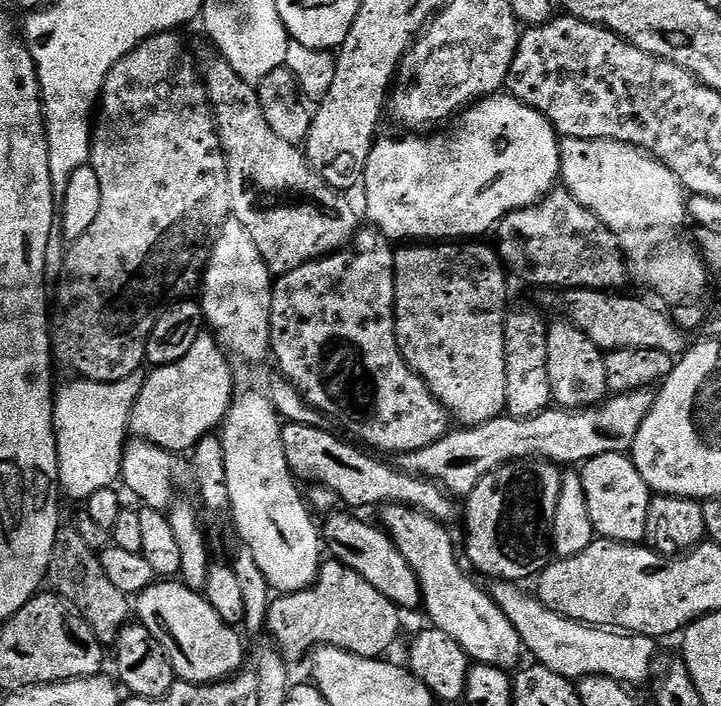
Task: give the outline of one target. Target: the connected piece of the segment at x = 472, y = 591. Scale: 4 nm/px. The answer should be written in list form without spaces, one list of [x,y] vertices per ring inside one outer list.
[[[386,504],[386,505],[383,505],[382,512],[384,512],[384,524],[385,524],[385,525],[383,524],[383,527],[386,529],[388,535],[392,537],[392,540],[394,541],[394,543],[398,546],[398,550],[406,558],[406,562],[410,562],[410,566],[414,569],[414,571],[416,571],[416,577],[418,578],[418,582],[420,583],[420,594],[422,597],[422,608],[423,608],[423,611],[425,611],[425,610],[428,611],[428,616],[430,619],[432,619],[432,620],[429,620],[431,627],[437,628],[438,630],[442,630],[442,634],[450,634],[450,638],[454,638],[454,642],[458,642],[458,646],[462,646],[462,650],[466,650],[466,654],[468,655],[468,659],[475,662],[475,663],[485,664],[486,666],[498,666],[499,668],[506,668],[509,670],[519,669],[521,667],[521,664],[522,664],[522,661],[520,661],[520,659],[522,659],[523,656],[526,656],[526,649],[525,649],[524,643],[522,642],[522,638],[518,634],[518,630],[514,630],[514,622],[510,622],[510,618],[506,618],[506,614],[504,613],[504,611],[502,609],[500,609],[500,607],[498,607],[498,605],[496,605],[495,602],[492,601],[492,597],[488,595],[487,591],[485,591],[485,589],[483,587],[479,588],[479,586],[476,585],[475,582],[472,581],[471,578],[468,577],[466,573],[464,573],[465,565],[462,563],[462,560],[461,560],[462,565],[460,565],[460,560],[458,557],[456,557],[456,548],[454,545],[452,545],[452,536],[450,533],[448,533],[449,529],[447,527],[445,527],[445,525],[441,524],[440,521],[434,519],[433,516],[428,516],[425,512],[420,512],[416,508],[411,508],[410,506],[406,506],[405,504]]]

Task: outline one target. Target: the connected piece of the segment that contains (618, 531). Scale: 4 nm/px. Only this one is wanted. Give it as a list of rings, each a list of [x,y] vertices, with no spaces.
[[[622,452],[598,454],[598,458],[584,461],[579,474],[597,537],[619,544],[643,545],[648,540],[648,519],[654,493],[646,478],[638,474],[638,466],[634,466],[631,455]]]

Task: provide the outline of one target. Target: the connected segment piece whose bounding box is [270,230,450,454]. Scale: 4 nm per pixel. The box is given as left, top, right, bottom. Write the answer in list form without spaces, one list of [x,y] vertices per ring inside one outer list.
[[[361,230],[348,247],[298,266],[298,270],[290,270],[272,285],[270,352],[276,355],[279,375],[300,391],[311,408],[325,417],[333,416],[353,441],[380,454],[422,450],[450,430],[447,410],[405,362],[396,341],[395,261],[396,253],[387,236]]]

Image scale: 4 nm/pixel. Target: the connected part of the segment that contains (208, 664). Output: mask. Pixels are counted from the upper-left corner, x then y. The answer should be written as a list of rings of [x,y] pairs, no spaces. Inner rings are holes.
[[[168,578],[142,590],[134,600],[134,616],[146,630],[150,630],[150,634],[154,634],[154,638],[158,638],[158,642],[162,642],[181,680],[188,680],[192,684],[215,684],[218,680],[227,680],[236,675],[245,667],[244,644],[236,633],[239,631],[233,625],[222,622],[222,618],[218,618],[218,610],[214,610],[214,606],[210,606],[201,593],[190,590],[175,579]]]

